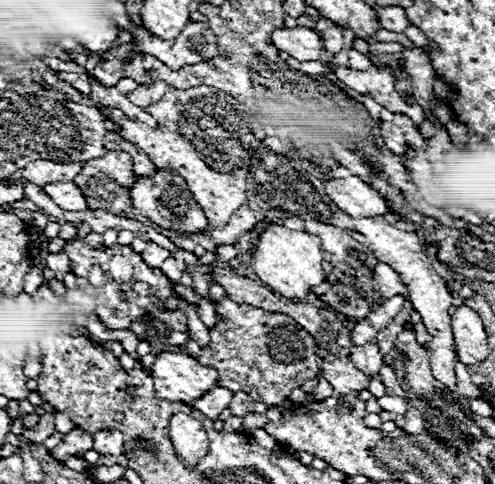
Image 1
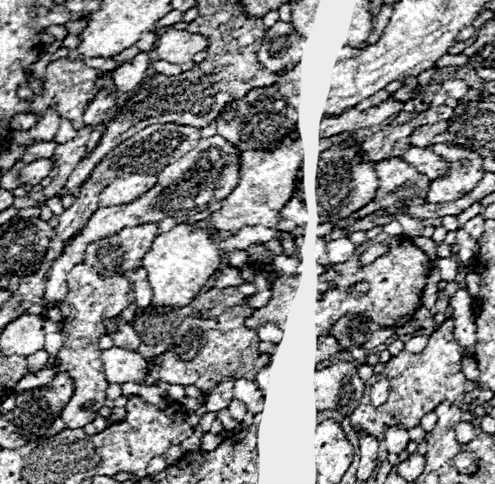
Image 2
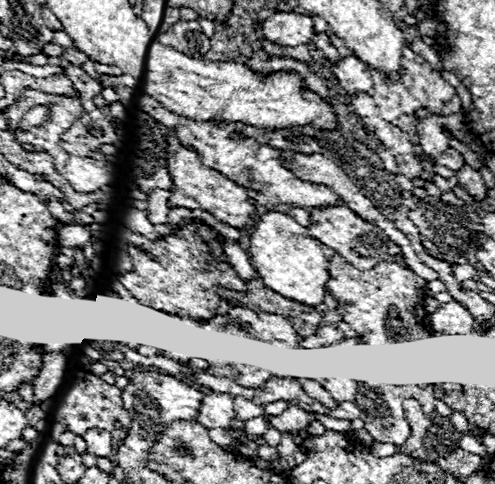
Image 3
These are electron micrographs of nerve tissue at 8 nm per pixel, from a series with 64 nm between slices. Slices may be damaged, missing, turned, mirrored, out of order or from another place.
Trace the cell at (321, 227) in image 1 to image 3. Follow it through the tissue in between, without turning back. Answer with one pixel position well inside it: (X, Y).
(363, 244)

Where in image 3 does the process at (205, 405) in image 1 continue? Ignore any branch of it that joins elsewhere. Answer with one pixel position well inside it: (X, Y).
(218, 410)

